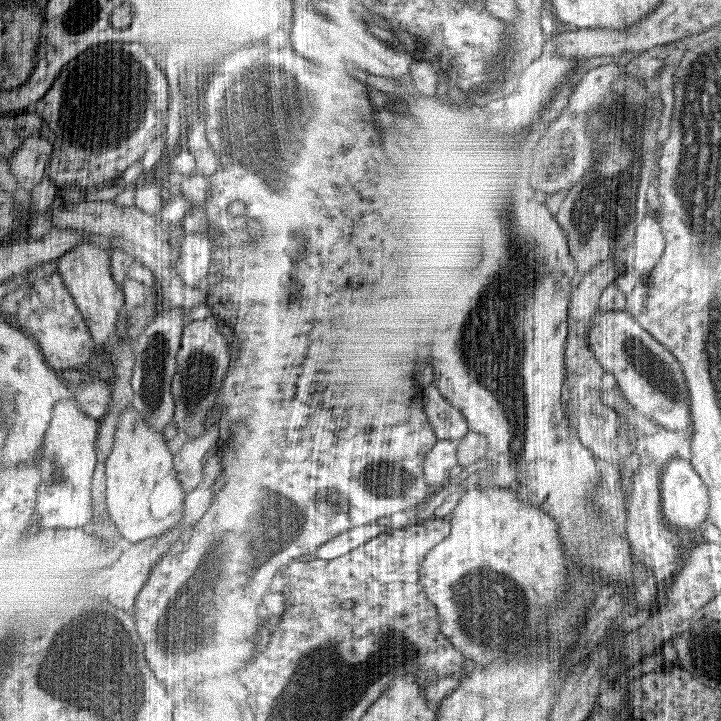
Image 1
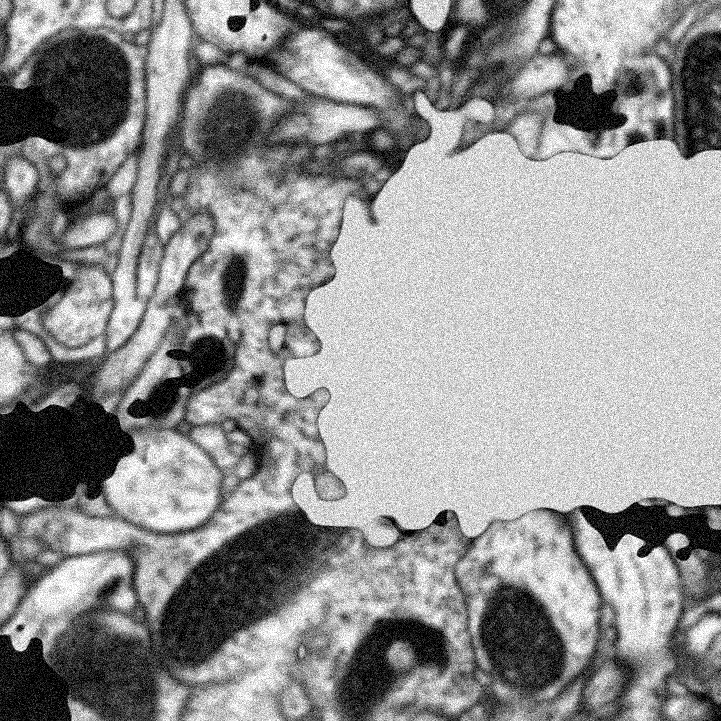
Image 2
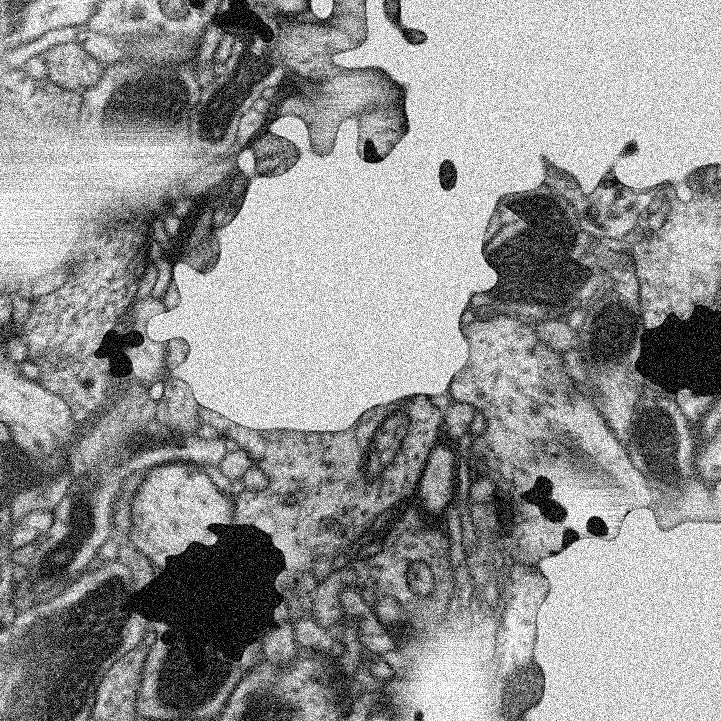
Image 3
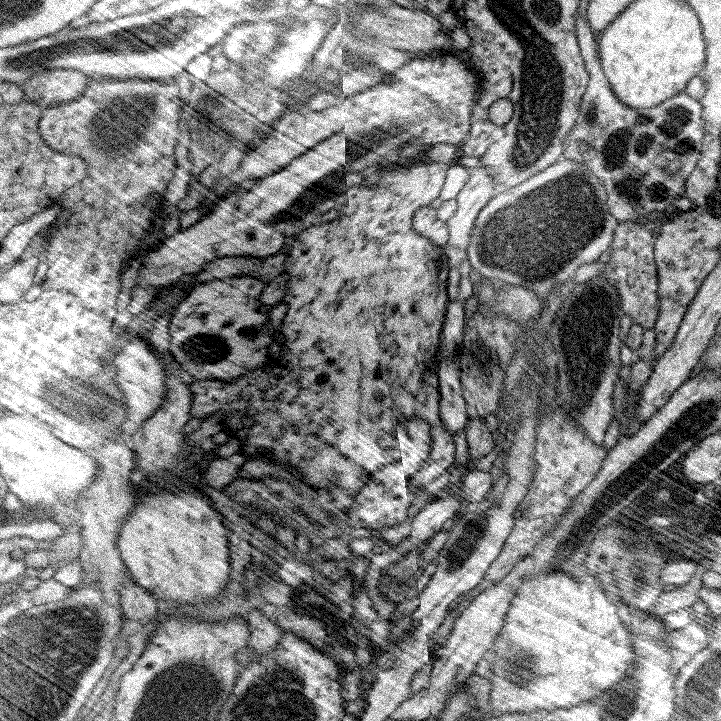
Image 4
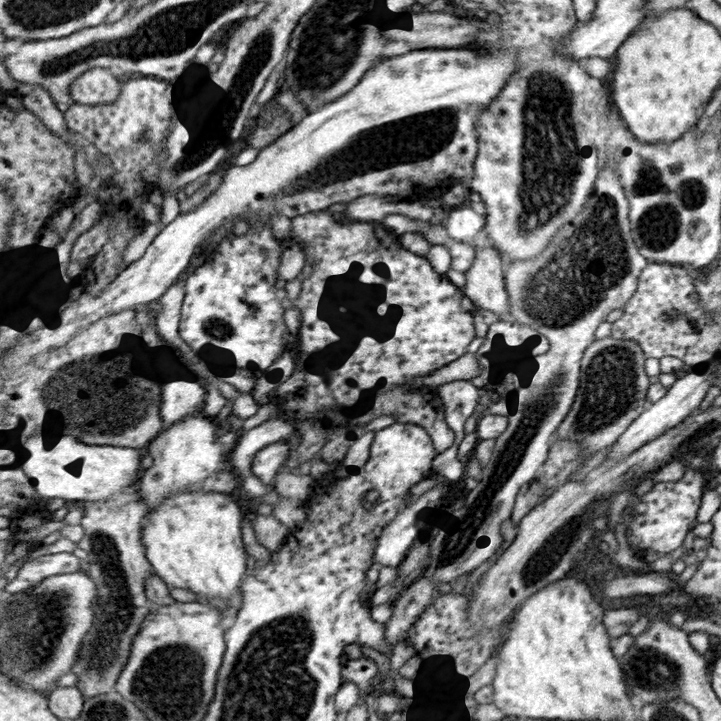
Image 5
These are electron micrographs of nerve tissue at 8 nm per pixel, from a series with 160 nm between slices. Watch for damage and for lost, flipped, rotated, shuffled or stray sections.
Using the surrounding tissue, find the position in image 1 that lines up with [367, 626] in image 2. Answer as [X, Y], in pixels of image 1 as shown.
[321, 633]

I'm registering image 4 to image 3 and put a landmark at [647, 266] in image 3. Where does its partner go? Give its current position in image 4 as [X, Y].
[663, 257]

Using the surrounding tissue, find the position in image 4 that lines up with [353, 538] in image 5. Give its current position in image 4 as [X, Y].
[354, 575]

